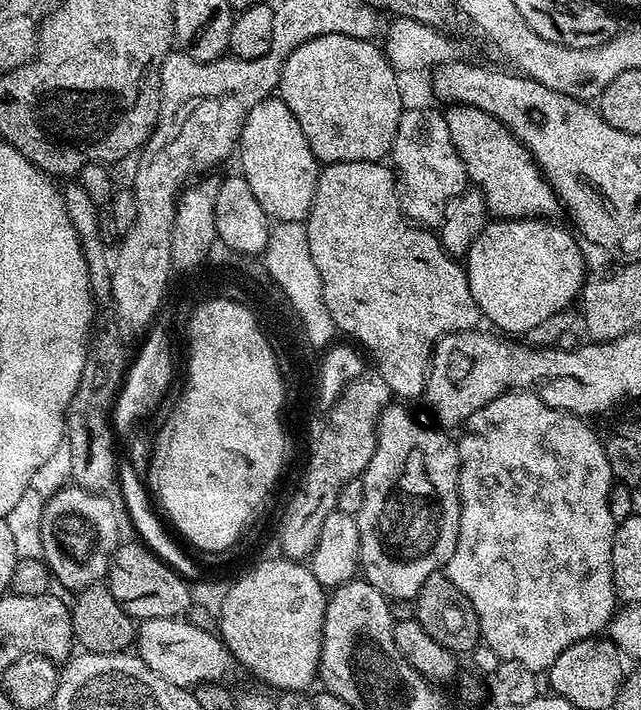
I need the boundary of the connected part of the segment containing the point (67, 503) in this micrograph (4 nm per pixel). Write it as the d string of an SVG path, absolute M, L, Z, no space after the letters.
M67 486L58 489L45 502L45 512L41 516L42 559L52 571L53 581L69 588L72 594L99 584L107 577L110 561L121 543L116 508L108 498L99 492Z

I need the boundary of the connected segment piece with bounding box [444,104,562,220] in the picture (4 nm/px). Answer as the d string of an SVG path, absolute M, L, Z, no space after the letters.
M453 104L444 112L450 138L462 158L468 179L480 189L488 211L501 220L552 218L562 205L556 191L536 164L535 158L519 144L514 134L498 118L478 110L472 104Z

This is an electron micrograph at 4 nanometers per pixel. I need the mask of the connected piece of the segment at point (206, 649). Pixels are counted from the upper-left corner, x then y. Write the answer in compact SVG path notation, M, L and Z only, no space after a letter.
M167 616L166 618L139 621L134 648L140 660L146 662L146 666L150 666L150 670L154 670L154 674L166 678L166 682L174 682L174 686L182 686L189 690L195 689L198 684L215 684L227 681L229 679L227 676L231 674L232 668L237 667L236 660L217 633L215 631L207 632L206 629L191 624L188 618Z

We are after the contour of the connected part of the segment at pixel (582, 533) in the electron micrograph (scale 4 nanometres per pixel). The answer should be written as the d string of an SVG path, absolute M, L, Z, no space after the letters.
M509 390L494 402L482 406L470 418L465 420L464 433L458 436L460 449L460 521L458 522L458 542L454 554L446 566L450 582L468 600L468 605L478 618L481 641L501 661L520 662L535 674L543 673L574 642L599 637L608 627L618 608L614 582L612 581L612 543L616 533L616 520L610 514L610 494L614 487L610 462L606 462L604 440L596 437L587 419L575 416L573 412L564 412L561 408L546 406L530 390Z

